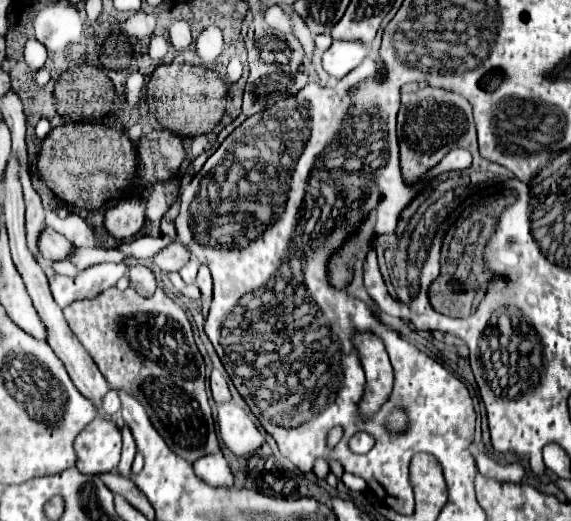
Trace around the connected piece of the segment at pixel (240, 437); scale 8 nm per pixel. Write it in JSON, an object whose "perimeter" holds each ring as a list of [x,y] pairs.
{"perimeter":[[[234,402],[218,404],[218,430],[234,456],[254,454],[264,442],[254,418]]]}

